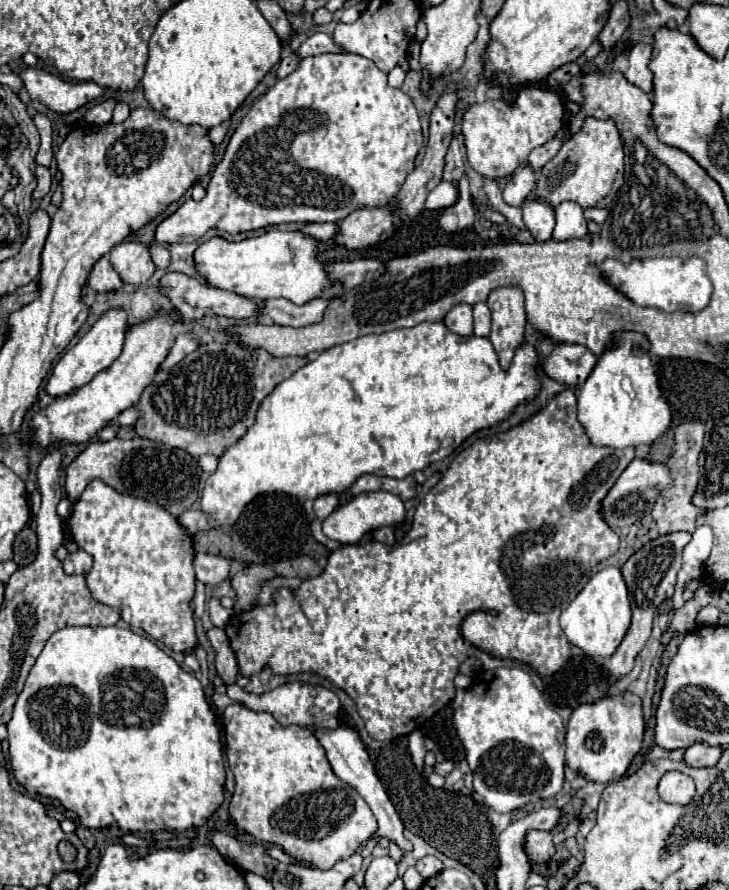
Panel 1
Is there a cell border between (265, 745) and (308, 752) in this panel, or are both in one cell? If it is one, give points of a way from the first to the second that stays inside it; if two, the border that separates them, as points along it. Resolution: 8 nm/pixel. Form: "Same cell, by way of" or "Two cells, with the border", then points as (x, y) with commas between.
Same cell, by way of (287, 741)

